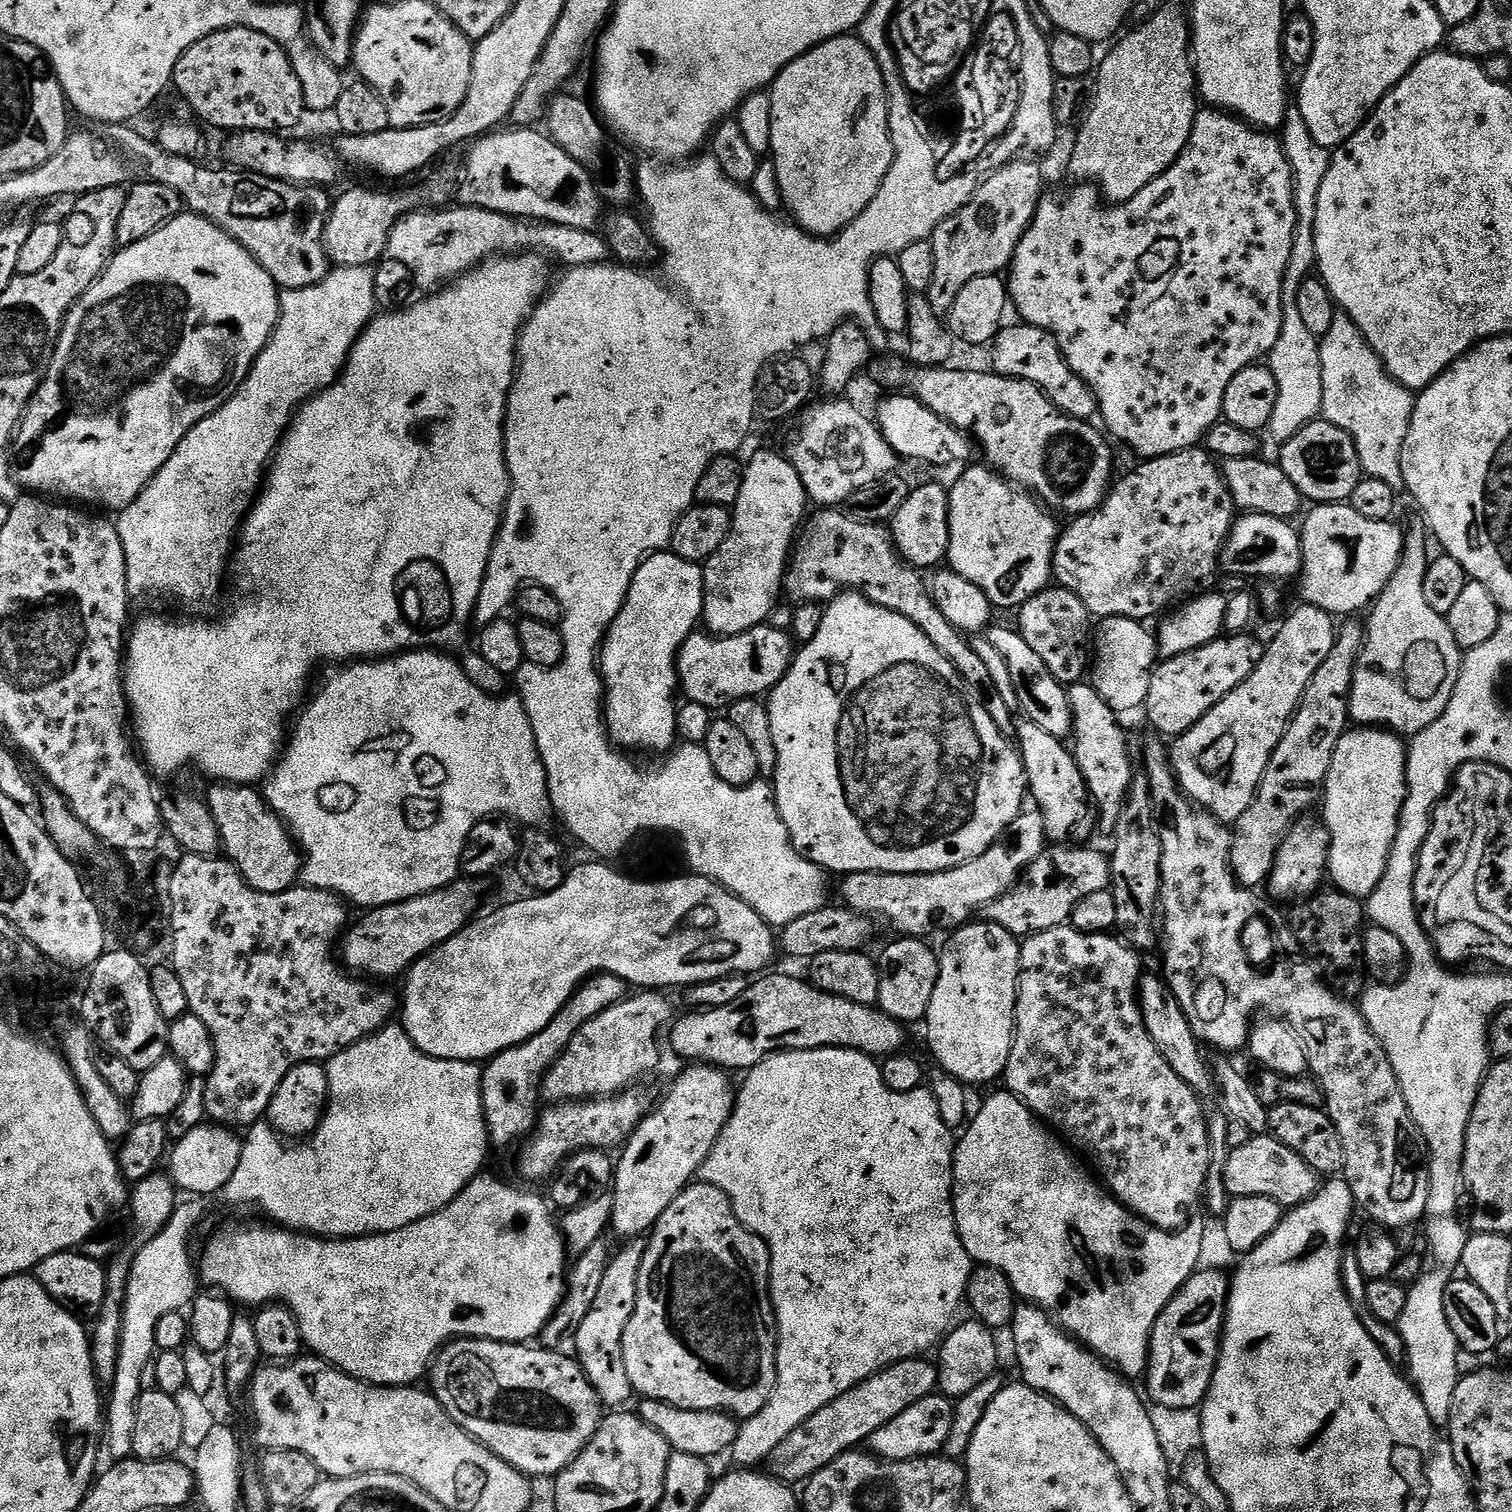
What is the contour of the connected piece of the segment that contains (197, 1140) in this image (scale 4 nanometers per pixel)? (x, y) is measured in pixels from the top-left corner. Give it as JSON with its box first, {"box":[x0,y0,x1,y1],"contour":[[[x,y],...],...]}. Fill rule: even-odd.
{"box":[168,1125,243,1196],"contour":[[[205,1125],[188,1131],[176,1146],[173,1145],[168,1156],[169,1179],[183,1193],[186,1191],[200,1196],[214,1193],[217,1195],[223,1191],[226,1182],[233,1177],[234,1171],[238,1168],[238,1162],[241,1161],[243,1141],[239,1135],[221,1125]]]}

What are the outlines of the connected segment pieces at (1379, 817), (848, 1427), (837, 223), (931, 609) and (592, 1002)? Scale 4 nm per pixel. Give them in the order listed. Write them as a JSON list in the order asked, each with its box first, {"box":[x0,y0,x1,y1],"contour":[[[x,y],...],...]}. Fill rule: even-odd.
[{"box":[1322,726,1407,898],"contour":[[[1356,726],[1345,731],[1332,751],[1328,777],[1322,785],[1322,823],[1328,830],[1329,838],[1327,875],[1331,883],[1347,896],[1366,898],[1376,888],[1400,825],[1400,810],[1407,792],[1406,744],[1397,733],[1376,726]]]},{"box":[767,1358,939,1485],"contour":[[[928,1358],[900,1360],[889,1368],[875,1372],[858,1386],[846,1390],[846,1394],[834,1398],[834,1402],[822,1406],[818,1414],[810,1414],[810,1418],[806,1418],[806,1422],[802,1422],[798,1430],[786,1434],[786,1438],[778,1442],[778,1446],[768,1457],[767,1471],[781,1484],[803,1485],[815,1472],[834,1462],[834,1458],[838,1458],[843,1452],[859,1449],[870,1438],[870,1434],[874,1434],[874,1430],[879,1430],[886,1426],[886,1422],[898,1418],[902,1410],[933,1395],[939,1382],[937,1365],[933,1361],[931,1364]]]},{"box":[770,35,896,238],"contour":[[[859,35],[835,36],[819,44],[817,48],[811,48],[809,52],[802,54],[794,62],[785,66],[772,81],[770,95],[772,98],[770,159],[778,170],[778,186],[782,190],[784,208],[786,212],[789,212],[787,215],[805,232],[811,232],[813,236],[831,238],[839,234],[850,222],[854,222],[854,218],[858,218],[862,214],[862,210],[866,210],[866,206],[870,206],[874,194],[878,194],[878,190],[896,157],[896,147],[892,145],[892,132],[888,129],[888,85],[884,82],[882,70],[878,66],[875,54],[865,46]]]},{"box":[784,506,1015,737],"contour":[[[828,506],[805,519],[794,541],[784,578],[784,588],[796,602],[827,602],[833,600],[838,589],[859,592],[871,604],[882,606],[891,612],[910,618],[926,638],[958,670],[960,679],[972,704],[980,704],[994,718],[994,726],[1002,735],[1015,737],[1014,712],[1007,708],[1005,700],[998,694],[986,664],[978,658],[965,635],[953,624],[946,622],[942,610],[932,600],[926,580],[912,569],[898,551],[897,541],[892,541],[889,529],[882,524],[871,524],[856,520],[847,511]],[[837,584],[837,588],[836,588]]]},{"box":[480,974,629,1148],"contour":[[[597,974],[585,980],[577,988],[576,993],[566,1002],[566,1006],[562,1006],[559,1014],[537,1036],[532,1036],[521,1044],[515,1044],[513,1048],[507,1048],[504,1052],[499,1052],[498,1055],[487,1061],[480,1078],[480,1093],[484,1103],[484,1121],[488,1124],[488,1139],[495,1147],[497,1144],[498,1147],[504,1148],[507,1144],[514,1143],[515,1140],[517,1142],[523,1141],[531,1133],[538,1119],[536,1104],[538,1105],[540,1081],[544,1073],[564,1053],[564,1047],[572,1041],[572,1036],[587,1020],[592,1020],[593,1017],[610,1007],[611,1004],[617,1004],[625,996],[629,995],[629,992],[629,985],[625,984],[623,980],[619,980],[617,976]]]}]

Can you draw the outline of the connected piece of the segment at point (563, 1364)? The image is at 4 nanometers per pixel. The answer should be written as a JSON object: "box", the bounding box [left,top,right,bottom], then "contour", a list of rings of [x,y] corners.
{"box":[430,1338,602,1478],"contour":[[[457,1338],[436,1353],[430,1365],[430,1388],[449,1418],[477,1442],[485,1444],[495,1456],[529,1478],[552,1478],[563,1472],[592,1441],[602,1419],[602,1405],[586,1374],[571,1355],[564,1354],[560,1350],[527,1343],[504,1344],[500,1340]]]}

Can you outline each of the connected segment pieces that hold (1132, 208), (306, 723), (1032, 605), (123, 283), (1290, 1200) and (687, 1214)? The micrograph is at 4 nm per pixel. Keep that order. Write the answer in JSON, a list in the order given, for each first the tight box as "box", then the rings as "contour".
[{"box":[1006,106,1298,458],"contour":[[[1208,106],[1197,111],[1192,133],[1179,158],[1126,203],[1109,206],[1102,199],[1099,188],[1087,182],[1072,187],[1076,188],[1070,189],[1064,197],[1048,194],[1041,199],[1035,218],[1018,242],[1006,272],[1011,307],[1014,312],[1016,308],[1020,315],[1017,317],[1023,323],[1051,332],[1070,370],[1074,370],[1074,374],[1078,374],[1078,378],[1092,391],[1099,419],[1104,419],[1103,427],[1109,433],[1112,431],[1122,443],[1129,444],[1140,458],[1165,456],[1195,448],[1205,434],[1220,423],[1224,414],[1226,386],[1234,374],[1263,361],[1274,342],[1278,342],[1278,334],[1282,334],[1282,302],[1286,295],[1284,275],[1298,225],[1292,168],[1284,146],[1271,131],[1253,128],[1239,116]]]},{"box":[262,650,550,910],"contour":[[[413,650],[375,662],[345,663],[337,667],[340,669],[321,686],[320,693],[303,705],[304,713],[295,717],[296,729],[293,732],[291,729],[290,739],[274,771],[263,781],[262,796],[269,809],[283,820],[284,827],[292,833],[302,853],[302,880],[307,887],[332,892],[349,905],[357,904],[360,910],[397,904],[427,892],[436,892],[453,883],[462,872],[464,845],[468,843],[470,830],[474,830],[480,821],[492,817],[511,818],[528,824],[524,826],[540,826],[550,816],[546,770],[540,761],[534,730],[519,695],[491,696],[478,690],[478,686],[466,678],[463,663],[448,656],[451,655],[440,650]]]},{"box":[1018,586,1090,686],"contour":[[[1049,586],[1020,605],[1018,615],[1018,630],[1022,638],[1026,638],[1026,646],[1046,662],[1050,675],[1065,686],[1081,683],[1090,668],[1090,648],[1084,645],[1090,640],[1090,617],[1086,606],[1082,606],[1082,598],[1070,594],[1065,588]]]},{"box":[10,215,280,510],"contour":[[[178,215],[163,224],[154,234],[150,234],[150,238],[142,238],[142,242],[134,242],[129,248],[120,248],[108,261],[104,273],[76,299],[60,326],[60,334],[51,349],[40,386],[28,401],[24,415],[20,418],[20,427],[12,437],[10,467],[17,484],[29,493],[59,498],[64,502],[79,502],[84,506],[97,504],[100,508],[116,508],[115,510],[128,508],[156,477],[158,470],[162,470],[162,466],[174,454],[184,435],[195,424],[220,409],[229,396],[240,387],[258,354],[272,337],[279,316],[280,292],[270,274],[262,270],[262,266],[237,240],[230,238],[230,234],[222,231],[217,224],[210,223],[204,216]]]},{"box":[1222,1134,1318,1210],"contour":[[[1270,1134],[1253,1135],[1242,1146],[1231,1149],[1228,1161],[1222,1165],[1224,1191],[1229,1197],[1261,1196],[1278,1202],[1281,1209],[1291,1210],[1315,1194],[1318,1187],[1318,1174],[1305,1160],[1298,1158],[1290,1146],[1282,1146]]]},{"box":[622,1182,776,1418],"contour":[[[693,1182],[682,1189],[674,1198],[674,1202],[666,1206],[662,1218],[658,1218],[658,1222],[652,1227],[646,1240],[642,1266],[638,1270],[638,1298],[634,1314],[628,1319],[622,1342],[622,1358],[626,1362],[626,1374],[630,1374],[633,1393],[649,1400],[666,1402],[682,1410],[726,1412],[733,1418],[747,1418],[758,1414],[776,1389],[776,1313],[772,1311],[768,1286],[769,1270],[770,1258],[764,1240],[743,1228],[738,1222],[727,1194],[718,1190],[718,1186],[703,1182]]]}]

